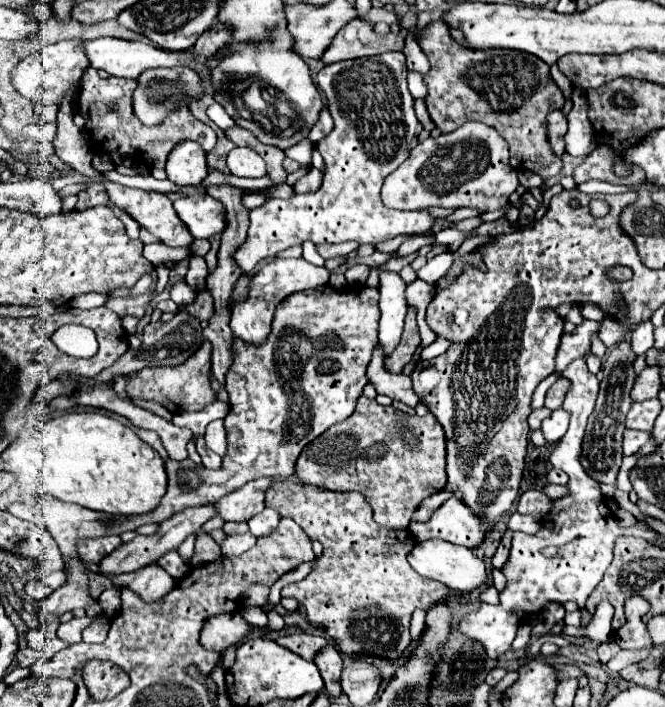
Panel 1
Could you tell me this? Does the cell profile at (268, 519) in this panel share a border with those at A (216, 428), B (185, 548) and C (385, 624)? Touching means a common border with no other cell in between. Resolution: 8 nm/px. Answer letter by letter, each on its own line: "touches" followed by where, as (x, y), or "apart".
A: apart
B: apart
C: touches (274, 509)

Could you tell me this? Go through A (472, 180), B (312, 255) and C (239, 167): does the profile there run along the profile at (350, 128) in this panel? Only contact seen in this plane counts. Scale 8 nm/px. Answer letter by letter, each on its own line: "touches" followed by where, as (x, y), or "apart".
A: touches (389, 174)
B: touches (309, 240)
C: apart

